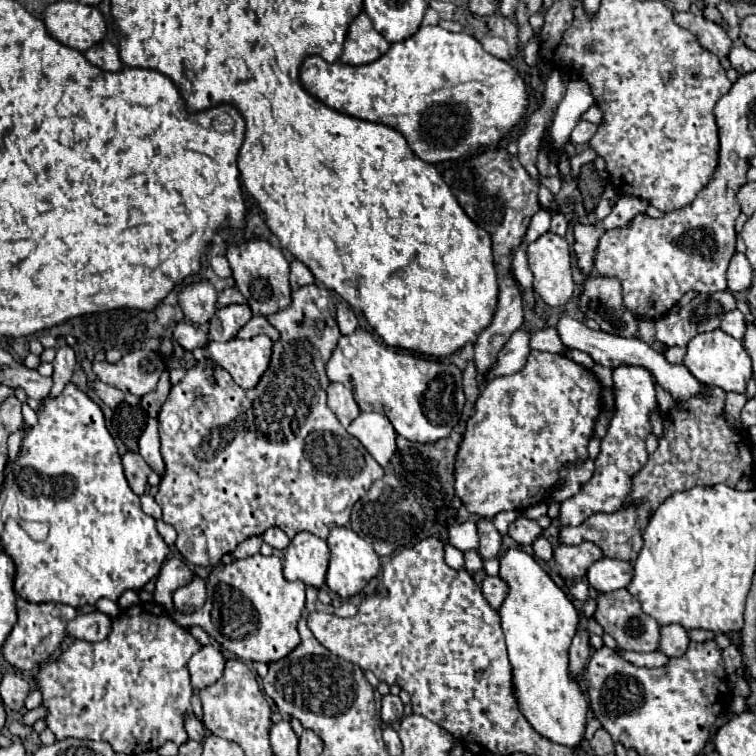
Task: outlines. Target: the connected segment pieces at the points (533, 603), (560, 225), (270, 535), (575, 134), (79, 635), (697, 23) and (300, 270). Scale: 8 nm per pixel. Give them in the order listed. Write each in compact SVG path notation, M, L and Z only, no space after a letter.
M508 549L500 557L500 575L508 585L508 595L498 613L506 637L508 659L512 663L512 683L518 705L530 725L546 739L560 745L580 745L586 727L588 703L580 685L568 673L568 647L578 627L578 613L564 591L548 573L522 549Z
M554 213L552 215L552 225L550 225L550 231L560 235L560 237L566 237L566 229L568 229L568 221L562 213Z
M270 527L270 529L262 535L262 539L264 539L270 547L274 547L274 549L286 549L288 543L290 543L290 539L286 537L286 533L284 533L282 529L278 529L278 527Z
M580 121L576 127L574 127L574 131L570 133L570 143L572 145L586 145L590 139L592 139L592 135L596 133L596 125L594 123L588 123L588 121Z
M92 611L86 615L78 615L76 619L72 619L66 627L66 635L72 639L82 639L82 641L102 641L108 631L110 631L110 617L100 613L100 611Z
M676 13L674 19L676 19L676 23L680 27L688 29L690 33L694 33L698 43L704 49L712 51L720 59L728 57L728 53L732 49L732 41L730 41L730 37L726 35L726 31L720 25L708 21L706 17L694 15L694 13Z
M294 259L290 263L290 267L292 267L292 271L290 271L290 289L292 291L296 291L296 289L300 289L304 285L312 285L316 281L314 275L310 273L310 269L304 263L300 263L298 259Z

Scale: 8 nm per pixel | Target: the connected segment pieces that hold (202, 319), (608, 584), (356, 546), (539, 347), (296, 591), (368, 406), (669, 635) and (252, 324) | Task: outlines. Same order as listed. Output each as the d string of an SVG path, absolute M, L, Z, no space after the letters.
M208 279L202 281L194 281L190 285L186 285L180 295L178 295L182 313L188 321L192 321L194 325L202 325L208 323L210 317L216 311L216 301L218 301L218 293L214 289L214 285Z
M602 557L588 569L588 583L600 593L610 593L626 587L632 579L632 573L634 571L630 563Z
M334 527L328 537L330 547L330 565L326 573L326 585L330 591L338 593L342 599L348 599L364 589L364 585L378 575L380 571L380 559L374 553L372 545L364 541L360 535L356 535L350 527Z
M554 327L536 331L530 339L530 347L536 351L548 351L548 353L566 353L566 347L562 345L558 333Z
M260 553L246 557L246 559L234 559L230 565L216 565L210 571L208 577L208 599L202 609L182 615L174 613L174 621L186 629L200 625L216 643L220 643L224 649L230 653L238 655L244 661L262 661L262 663L272 663L282 657L286 657L298 643L300 635L296 631L296 623L300 619L300 613L304 609L304 599L306 599L306 585L302 581L286 581L282 575L282 563L276 555L264 557Z
M356 329L352 335L344 335L338 341L336 351L332 353L330 361L326 363L326 373L330 381L338 381L350 387L356 395L356 403L362 411L380 411L384 413L390 423L394 425L396 433L408 441L418 443L434 443L442 437L448 437L452 427L458 423L466 397L462 391L462 371L456 365L424 359L410 355L406 351L398 351L394 347L384 345L366 329Z
M666 625L662 627L660 651L668 657L682 657L686 653L686 645L690 645L688 631L682 625Z
M254 315L254 317L236 333L236 337L238 337L238 339L252 339L252 337L256 337L256 335L260 335L260 333L268 335L272 341L278 339L278 331L276 331L276 329L266 321L266 317L262 317L262 315Z

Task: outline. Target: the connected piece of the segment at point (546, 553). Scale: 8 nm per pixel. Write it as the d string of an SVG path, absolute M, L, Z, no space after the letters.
M538 537L532 547L534 547L536 557L540 557L540 559L544 559L544 561L550 561L550 559L552 559L552 547L550 547L550 543L548 543L544 537Z

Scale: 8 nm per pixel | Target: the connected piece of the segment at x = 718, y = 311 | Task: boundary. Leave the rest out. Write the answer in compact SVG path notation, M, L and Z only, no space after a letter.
M730 291L698 295L678 313L668 313L656 321L656 339L666 347L686 347L700 333L714 331L726 311L736 309Z

